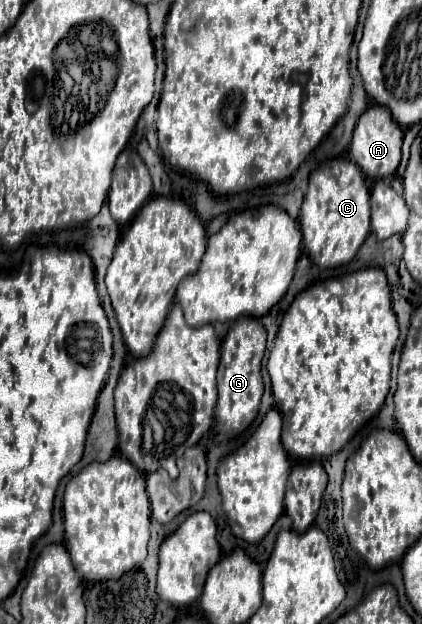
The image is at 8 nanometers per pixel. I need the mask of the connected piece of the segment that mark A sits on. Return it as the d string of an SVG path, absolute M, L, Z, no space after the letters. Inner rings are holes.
M372 104L364 110L364 114L358 118L354 128L354 138L350 144L350 158L358 162L360 170L368 178L388 178L396 172L400 164L400 148L402 148L402 128L390 118L390 110L386 106Z

